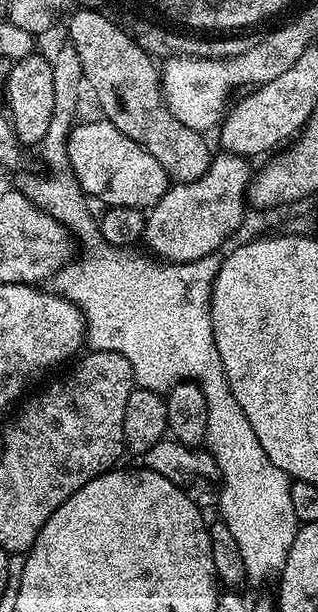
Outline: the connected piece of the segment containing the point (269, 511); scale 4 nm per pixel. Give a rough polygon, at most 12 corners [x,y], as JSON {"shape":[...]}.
{"shape":[[70,172],[17,189],[83,245],[53,290],[140,390],[196,382],[252,583],[301,523],[213,340],[220,255],[110,246]]}

